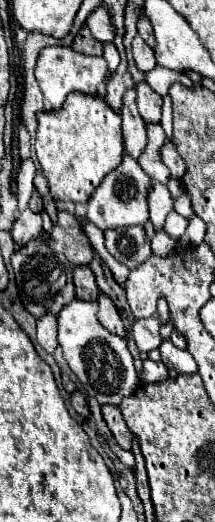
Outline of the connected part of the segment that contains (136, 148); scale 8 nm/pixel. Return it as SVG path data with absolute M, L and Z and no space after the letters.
M128 91L124 95L124 107L120 109L122 115L122 133L124 133L124 147L126 151L138 159L142 155L142 151L148 145L148 137L146 137L146 123L140 117L138 109L136 109L136 99L134 99L134 91Z

